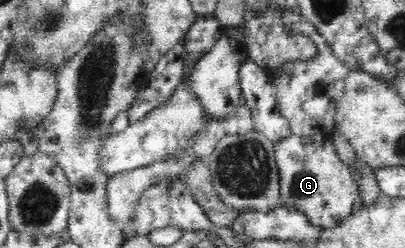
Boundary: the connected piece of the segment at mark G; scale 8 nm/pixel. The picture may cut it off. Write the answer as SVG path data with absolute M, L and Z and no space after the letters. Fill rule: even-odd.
M292 134L274 145L276 163L280 174L281 203L308 214L314 224L323 225L324 229L334 227L344 218L350 216L354 201L360 198L356 178L352 176L349 165L344 164L338 158L334 147L336 145L332 143L332 140L322 134L312 134L306 137Z

